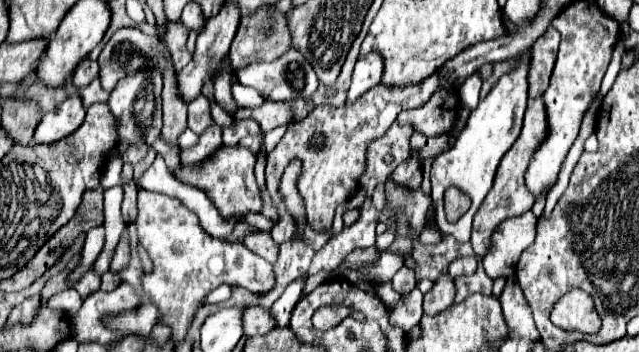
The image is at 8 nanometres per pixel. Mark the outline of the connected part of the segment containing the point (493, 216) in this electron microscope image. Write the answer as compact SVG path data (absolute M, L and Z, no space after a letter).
M530 99L528 107L526 107L526 115L524 115L524 125L520 131L520 137L516 139L516 143L510 147L510 151L502 157L496 179L494 179L494 187L490 189L490 193L486 195L484 203L474 215L472 226L472 247L474 253L478 253L480 257L484 257L484 253L488 251L488 239L492 235L492 231L508 217L516 217L522 215L524 211L528 211L534 205L534 197L530 197L530 191L524 185L524 171L528 167L532 149L538 145L538 139L542 139L542 127L546 127L546 115L542 111L542 99Z

